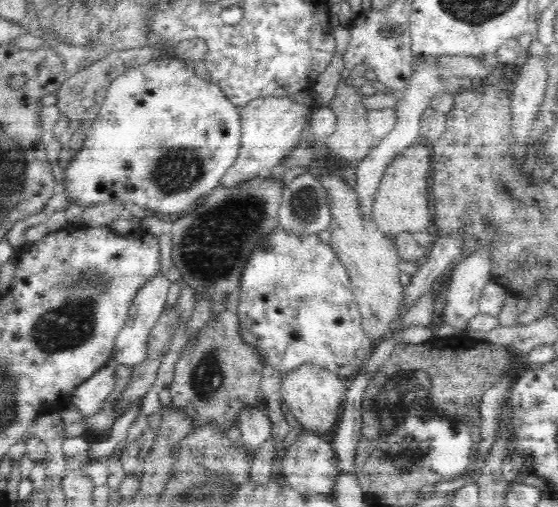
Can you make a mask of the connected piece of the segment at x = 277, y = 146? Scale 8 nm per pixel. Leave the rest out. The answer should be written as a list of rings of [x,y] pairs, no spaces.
[[[261,97],[241,107],[240,150],[237,160],[223,176],[221,185],[233,187],[271,172],[302,139],[312,111],[313,108],[297,103],[291,97]]]

